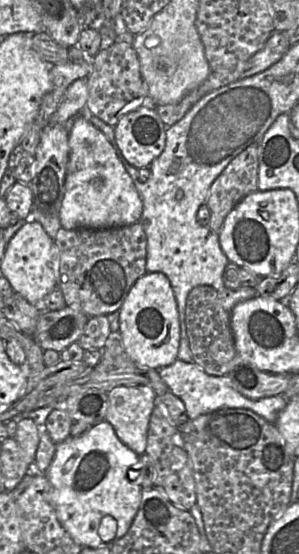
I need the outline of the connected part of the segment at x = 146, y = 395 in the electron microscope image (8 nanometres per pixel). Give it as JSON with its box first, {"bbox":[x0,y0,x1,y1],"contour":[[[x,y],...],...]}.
{"bbox":[105,385,156,456],"contour":[[[122,385],[108,392],[108,408],[105,415],[118,439],[139,456],[145,453],[149,420],[155,406],[156,393],[144,385]]]}

